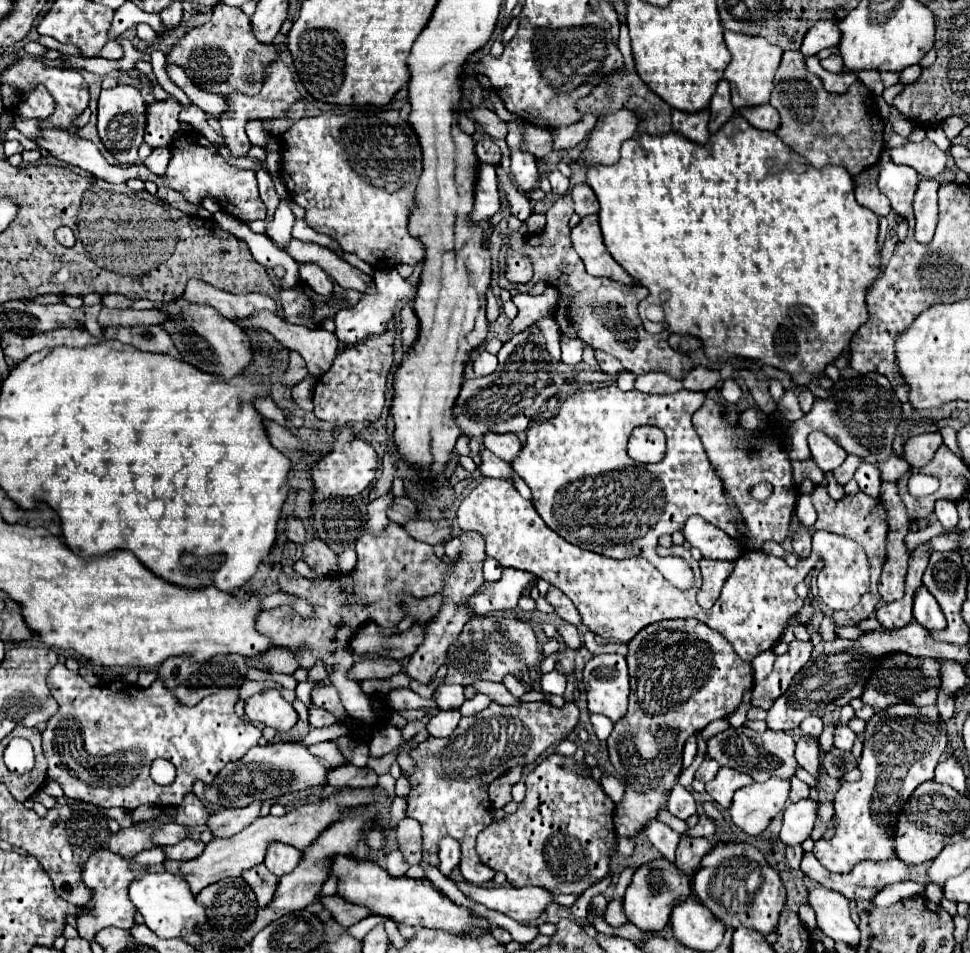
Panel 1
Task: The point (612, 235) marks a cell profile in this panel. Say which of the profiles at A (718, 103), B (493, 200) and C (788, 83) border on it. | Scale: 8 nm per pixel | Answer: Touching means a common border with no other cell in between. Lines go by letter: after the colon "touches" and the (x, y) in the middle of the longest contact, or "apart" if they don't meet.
A: touches (724, 123)
B: apart
C: touches (809, 160)

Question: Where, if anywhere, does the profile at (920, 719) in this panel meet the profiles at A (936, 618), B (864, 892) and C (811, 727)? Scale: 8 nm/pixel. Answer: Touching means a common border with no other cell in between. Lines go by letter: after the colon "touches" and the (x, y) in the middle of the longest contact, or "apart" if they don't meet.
A: apart
B: touches (851, 868)
C: apart

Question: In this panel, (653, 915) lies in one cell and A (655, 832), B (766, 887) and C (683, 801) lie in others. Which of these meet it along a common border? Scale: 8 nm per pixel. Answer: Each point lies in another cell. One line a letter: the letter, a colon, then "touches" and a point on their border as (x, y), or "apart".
A: touches (667, 859)
B: touches (691, 886)
C: apart

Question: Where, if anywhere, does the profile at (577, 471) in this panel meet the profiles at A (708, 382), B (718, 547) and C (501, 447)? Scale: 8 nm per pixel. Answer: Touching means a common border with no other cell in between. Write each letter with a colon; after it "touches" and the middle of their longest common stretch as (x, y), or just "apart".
A: touches (693, 391)
B: touches (712, 524)
C: touches (517, 454)

